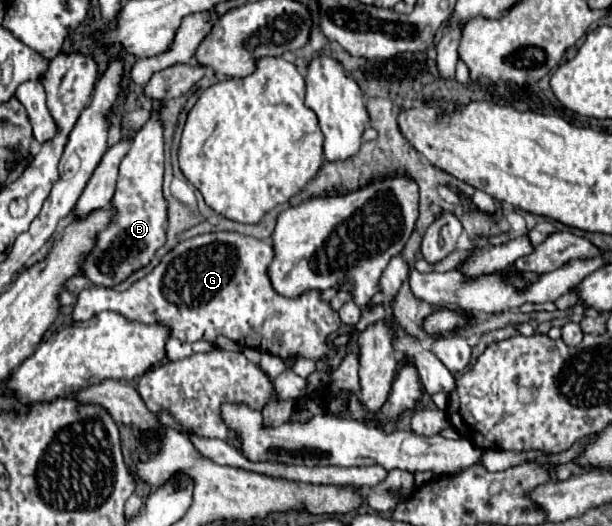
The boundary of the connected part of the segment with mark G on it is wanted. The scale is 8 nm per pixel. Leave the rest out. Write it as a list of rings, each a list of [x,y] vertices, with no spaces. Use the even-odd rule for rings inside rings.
[[[206,233],[192,237],[188,241],[178,243],[160,265],[144,279],[134,283],[128,291],[114,289],[98,289],[90,287],[80,291],[76,305],[72,307],[72,321],[88,321],[90,317],[102,311],[116,311],[128,319],[142,323],[164,323],[172,337],[194,343],[194,341],[210,341],[214,343],[218,337],[228,337],[236,341],[240,347],[254,347],[258,351],[268,351],[280,357],[288,367],[294,367],[298,359],[312,361],[328,361],[330,345],[328,337],[340,327],[340,317],[330,309],[328,303],[320,301],[320,293],[306,293],[298,299],[288,299],[274,289],[270,289],[270,279],[266,277],[266,269],[272,261],[274,253],[268,243],[258,241],[254,237],[246,237],[240,233]]]

